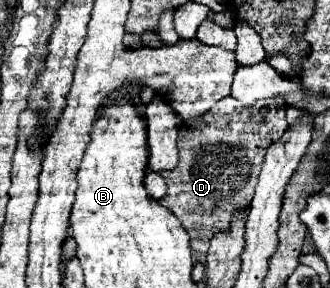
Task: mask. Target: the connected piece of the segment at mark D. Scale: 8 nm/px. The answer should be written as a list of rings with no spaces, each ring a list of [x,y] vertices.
[[[229,95],[216,102],[216,104],[207,111],[208,113],[204,113],[203,115],[200,115],[200,117],[189,119],[182,123],[180,133],[178,133],[180,161],[178,161],[176,169],[172,169],[172,171],[162,171],[162,173],[160,173],[160,175],[164,177],[164,181],[166,181],[166,185],[168,185],[168,195],[160,201],[160,205],[164,205],[166,209],[170,209],[170,211],[178,217],[178,221],[182,223],[182,227],[188,231],[188,235],[190,235],[190,239],[192,239],[192,249],[194,249],[194,251],[198,251],[198,253],[206,253],[208,247],[210,247],[210,239],[214,237],[214,233],[220,233],[222,229],[230,229],[230,221],[232,221],[234,213],[236,213],[238,209],[246,209],[246,207],[250,205],[250,201],[252,201],[252,197],[254,197],[254,187],[256,187],[256,181],[258,181],[258,173],[260,173],[260,167],[262,167],[262,161],[264,161],[264,153],[266,153],[266,149],[268,149],[274,141],[278,141],[278,139],[282,137],[282,133],[288,129],[288,127],[256,127],[258,121],[236,121],[236,115],[240,117],[240,113],[242,113],[244,109],[266,109],[266,111],[274,111],[276,107],[280,107],[280,109],[285,108],[286,114],[285,101],[281,97],[260,100],[255,102],[254,105],[242,105],[242,103],[236,99],[232,99]]]

